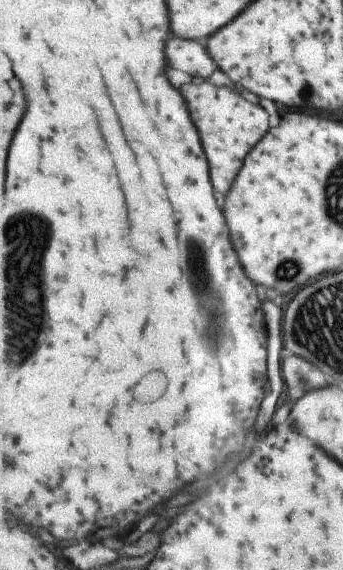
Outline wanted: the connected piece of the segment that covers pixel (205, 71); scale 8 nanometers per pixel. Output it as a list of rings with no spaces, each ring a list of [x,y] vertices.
[[[172,35],[168,39],[168,63],[184,73],[194,75],[197,80],[209,80],[220,70],[205,42],[188,41]]]

